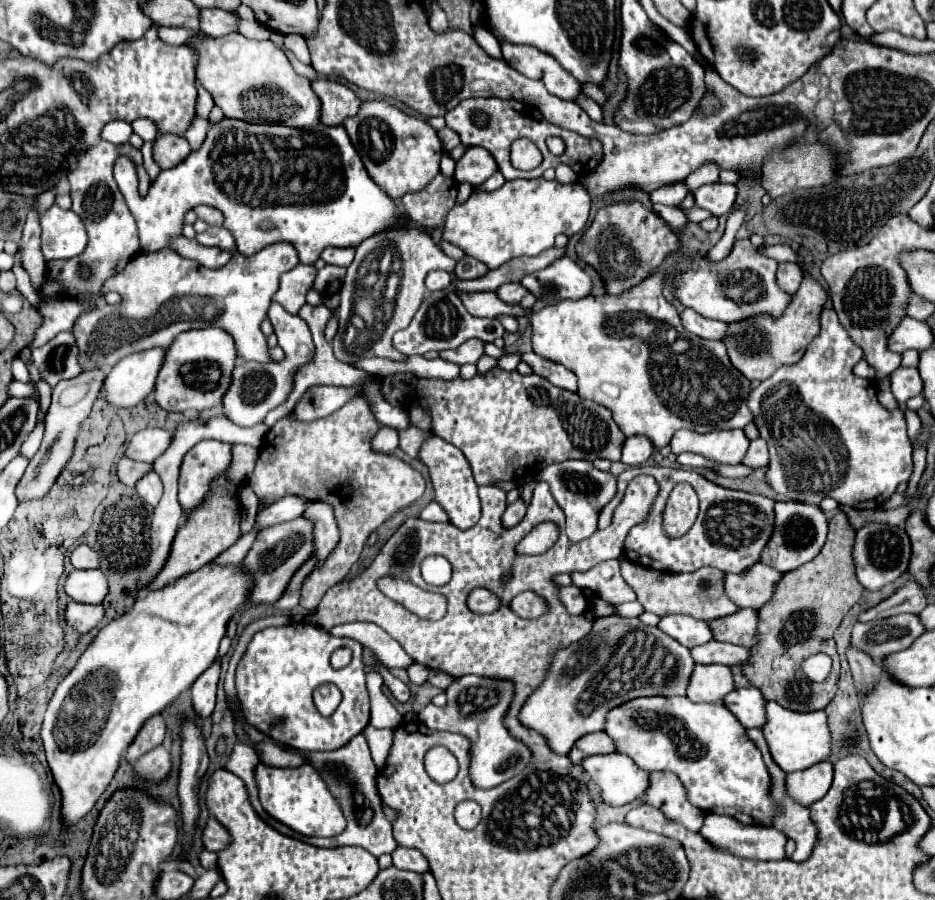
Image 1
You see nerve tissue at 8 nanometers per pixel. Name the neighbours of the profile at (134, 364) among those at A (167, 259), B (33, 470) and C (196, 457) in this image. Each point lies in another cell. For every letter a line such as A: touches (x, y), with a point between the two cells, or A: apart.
A: touches (135, 352)
B: touches (103, 384)
C: apart

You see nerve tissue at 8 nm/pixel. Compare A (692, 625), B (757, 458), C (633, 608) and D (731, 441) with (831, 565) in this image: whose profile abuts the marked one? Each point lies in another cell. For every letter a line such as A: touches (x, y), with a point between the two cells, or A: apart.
A: apart
B: apart
C: apart
D: apart

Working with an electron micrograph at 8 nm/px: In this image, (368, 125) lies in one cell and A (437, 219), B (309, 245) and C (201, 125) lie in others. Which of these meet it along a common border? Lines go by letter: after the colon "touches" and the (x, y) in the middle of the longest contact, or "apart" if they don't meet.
A: touches (422, 187)
B: touches (364, 165)
C: apart

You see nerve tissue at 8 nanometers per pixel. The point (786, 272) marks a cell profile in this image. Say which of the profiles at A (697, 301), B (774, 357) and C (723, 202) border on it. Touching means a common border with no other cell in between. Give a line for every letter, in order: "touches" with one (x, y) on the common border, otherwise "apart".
A: touches (778, 283)
B: touches (799, 286)
C: apart

